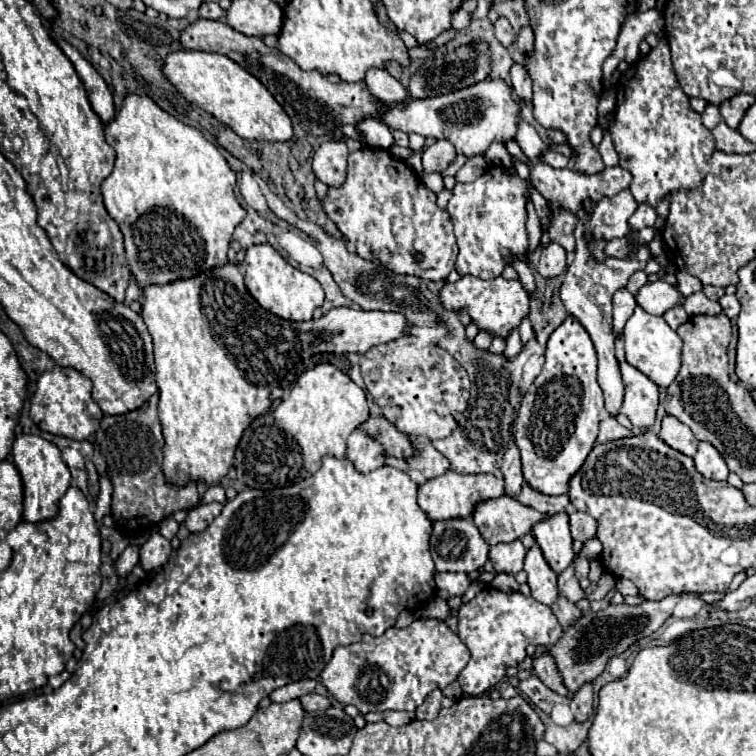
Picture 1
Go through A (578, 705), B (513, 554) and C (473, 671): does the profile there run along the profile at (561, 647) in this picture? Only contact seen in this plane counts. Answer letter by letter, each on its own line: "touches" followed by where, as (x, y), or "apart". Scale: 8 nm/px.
A: touches (581, 685)
B: apart
C: touches (557, 640)

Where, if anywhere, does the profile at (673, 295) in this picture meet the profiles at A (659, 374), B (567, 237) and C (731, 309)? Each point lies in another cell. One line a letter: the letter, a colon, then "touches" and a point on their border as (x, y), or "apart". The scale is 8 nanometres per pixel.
A: touches (648, 312)
B: apart
C: apart

